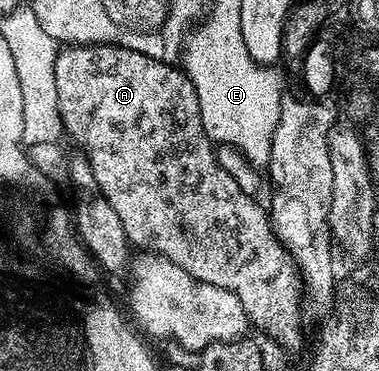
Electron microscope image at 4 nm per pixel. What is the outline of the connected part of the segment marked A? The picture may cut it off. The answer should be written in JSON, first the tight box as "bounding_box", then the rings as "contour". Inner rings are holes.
{"bounding_box":[54,45,302,349],"contour":[[[69,45],[61,48],[54,67],[54,78],[58,89],[58,108],[61,111],[67,132],[80,133],[83,152],[94,171],[94,179],[98,179],[98,187],[102,187],[102,195],[114,207],[118,219],[122,219],[122,227],[126,231],[129,242],[137,245],[137,250],[158,253],[170,259],[182,271],[186,271],[195,281],[210,283],[214,287],[228,289],[242,303],[249,322],[260,329],[265,329],[274,340],[288,349],[296,349],[300,345],[300,319],[302,320],[302,282],[300,268],[288,253],[286,247],[275,237],[265,206],[259,205],[222,166],[216,162],[212,154],[213,141],[208,138],[202,127],[202,115],[198,107],[198,95],[194,83],[183,68],[175,64],[150,59],[150,55],[142,55],[142,51],[130,51],[121,45]]]}

